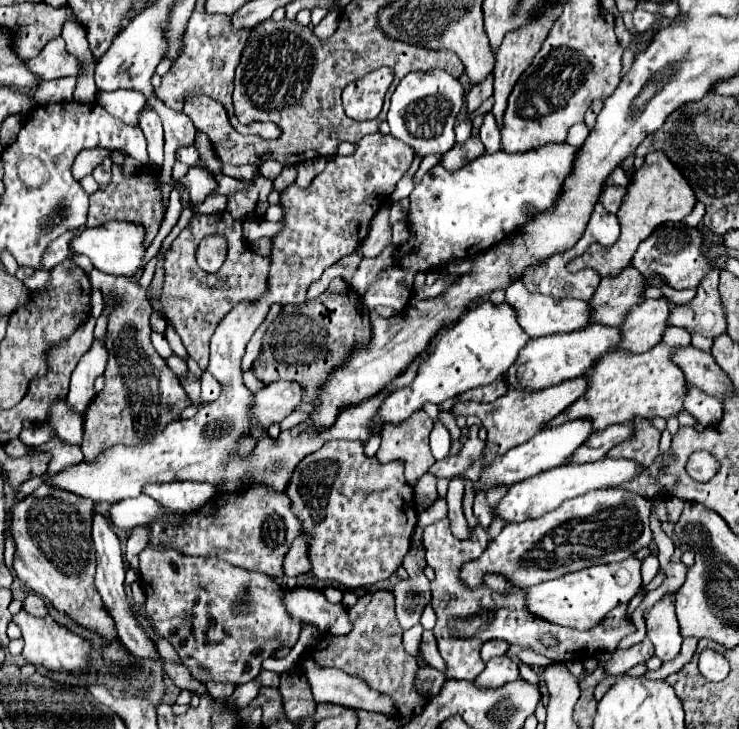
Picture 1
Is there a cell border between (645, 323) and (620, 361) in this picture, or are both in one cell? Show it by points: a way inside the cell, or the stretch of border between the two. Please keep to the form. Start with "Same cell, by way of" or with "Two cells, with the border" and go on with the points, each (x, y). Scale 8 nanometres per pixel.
Two cells, with the border (620, 349), (627, 349), (636, 353), (646, 352), (663, 340), (668, 325)

